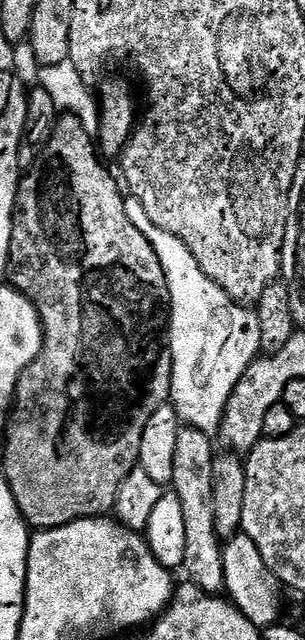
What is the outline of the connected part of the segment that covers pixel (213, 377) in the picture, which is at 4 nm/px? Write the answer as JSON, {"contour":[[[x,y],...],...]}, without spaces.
{"contour":[[[131,197],[125,198],[126,217],[130,217],[130,225],[135,225],[138,233],[154,245],[154,253],[158,253],[158,261],[162,261],[162,269],[166,273],[168,296],[172,302],[170,322],[168,325],[168,347],[172,351],[172,394],[171,406],[175,407],[181,420],[191,425],[195,430],[205,431],[207,435],[215,436],[220,430],[220,421],[224,416],[226,401],[230,401],[230,393],[234,393],[234,385],[246,373],[246,369],[261,354],[260,342],[262,329],[258,325],[258,317],[251,306],[236,303],[224,292],[194,261],[194,253],[186,249],[186,245],[174,233],[166,233],[166,229],[158,229],[154,221],[146,214],[142,201]]]}

